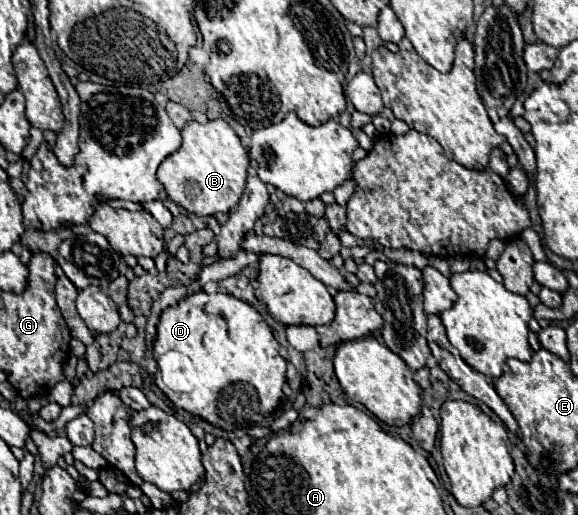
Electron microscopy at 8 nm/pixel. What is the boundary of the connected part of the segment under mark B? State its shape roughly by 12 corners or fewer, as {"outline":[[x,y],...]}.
{"outline":[[221,118],[183,130],[157,178],[197,216],[237,206],[249,154]]}

